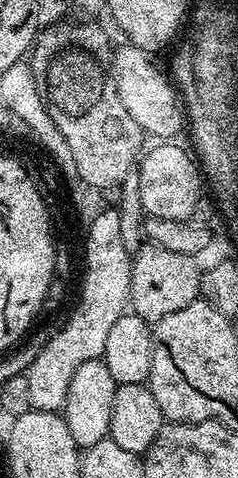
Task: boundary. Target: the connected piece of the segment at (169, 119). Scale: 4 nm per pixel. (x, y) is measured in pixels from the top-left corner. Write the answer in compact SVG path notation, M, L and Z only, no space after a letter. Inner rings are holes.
M124 45L113 55L113 67L110 66L111 81L113 89L120 93L120 99L123 104L127 105L127 109L132 111L138 122L142 124L144 130L149 131L157 137L167 137L166 139L174 138L180 130L185 127L184 107L181 106L180 96L177 93L172 80L166 75L166 72L161 70L152 63L150 56L143 49L132 45Z

